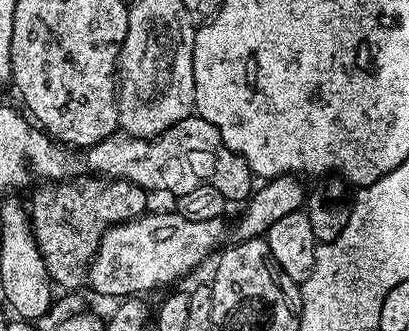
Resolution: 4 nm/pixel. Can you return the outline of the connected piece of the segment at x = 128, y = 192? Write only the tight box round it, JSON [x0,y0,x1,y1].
[31,176,150,292]

